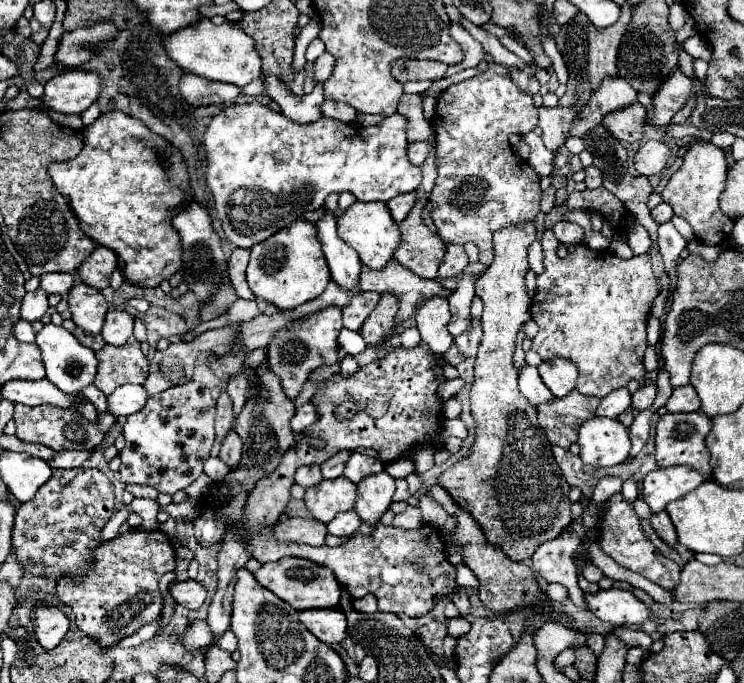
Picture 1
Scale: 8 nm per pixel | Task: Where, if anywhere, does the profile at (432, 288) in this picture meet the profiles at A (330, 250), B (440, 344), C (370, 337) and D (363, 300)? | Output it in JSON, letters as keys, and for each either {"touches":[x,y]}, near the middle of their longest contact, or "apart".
{"A":{"touches":[359,276]},"B":{"touches":[427,299]},"C":{"touches":[397,300]},"D":{"touches":[371,290]}}

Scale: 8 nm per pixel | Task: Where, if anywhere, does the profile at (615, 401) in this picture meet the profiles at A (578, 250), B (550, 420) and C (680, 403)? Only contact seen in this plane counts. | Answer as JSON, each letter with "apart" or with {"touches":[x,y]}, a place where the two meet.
{"A":{"touches":[612,390]},"B":{"touches":[597,407]},"C":"apart"}

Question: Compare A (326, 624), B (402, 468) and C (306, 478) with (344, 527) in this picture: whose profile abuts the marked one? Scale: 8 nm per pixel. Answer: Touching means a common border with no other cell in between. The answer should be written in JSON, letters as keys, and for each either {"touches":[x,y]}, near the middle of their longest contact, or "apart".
{"A":"apart","B":"apart","C":"apart"}

